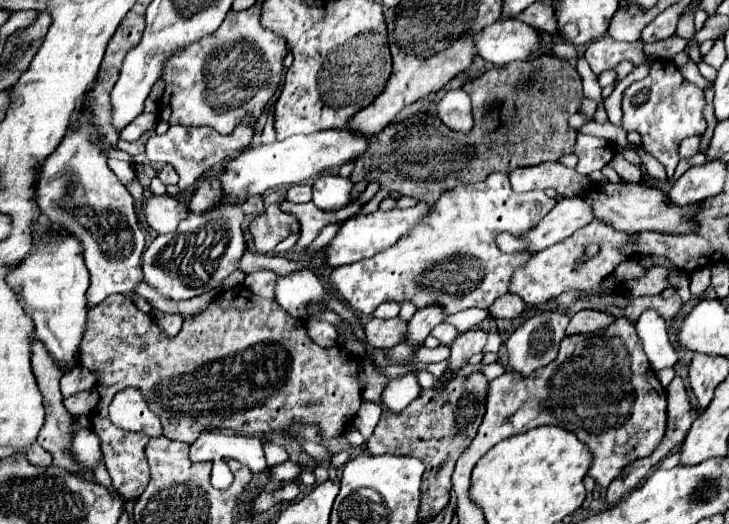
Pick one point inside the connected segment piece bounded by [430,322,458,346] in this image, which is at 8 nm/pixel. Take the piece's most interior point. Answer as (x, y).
(445, 333)

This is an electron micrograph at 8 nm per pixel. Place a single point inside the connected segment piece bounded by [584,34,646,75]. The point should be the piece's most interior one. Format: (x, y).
(605, 53)

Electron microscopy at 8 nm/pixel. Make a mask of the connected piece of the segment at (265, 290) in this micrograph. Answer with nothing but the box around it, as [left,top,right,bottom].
[246,272,276,298]

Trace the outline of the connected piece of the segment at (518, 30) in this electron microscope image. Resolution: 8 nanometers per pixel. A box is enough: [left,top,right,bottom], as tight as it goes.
[474,20,540,66]

